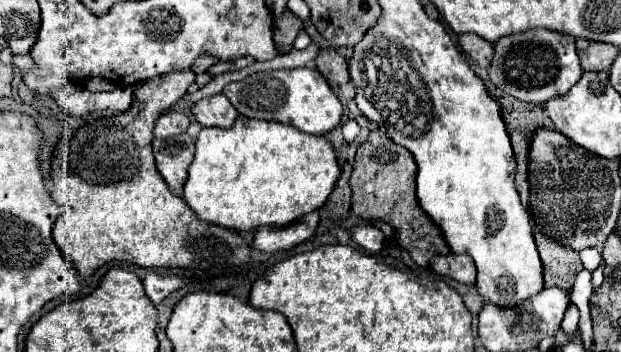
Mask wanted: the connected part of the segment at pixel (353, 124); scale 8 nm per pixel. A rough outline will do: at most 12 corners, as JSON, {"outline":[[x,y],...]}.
{"outline":[[351,119],[343,125],[347,143],[357,139],[361,127]]}

